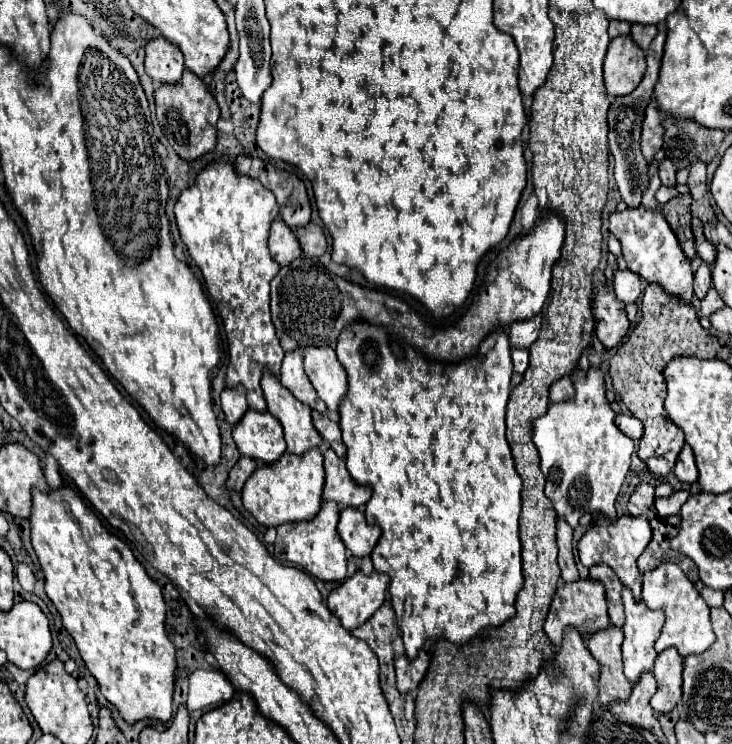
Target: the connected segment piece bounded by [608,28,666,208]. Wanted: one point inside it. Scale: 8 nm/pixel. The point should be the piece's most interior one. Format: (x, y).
(626, 113)

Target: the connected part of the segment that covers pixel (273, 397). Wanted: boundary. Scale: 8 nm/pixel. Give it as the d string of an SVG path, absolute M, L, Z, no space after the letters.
M264 370L262 374L262 390L268 412L276 416L284 428L288 452L302 456L306 450L322 444L322 438L310 418L310 406L296 400L290 390L284 388L276 376L272 376L270 370Z

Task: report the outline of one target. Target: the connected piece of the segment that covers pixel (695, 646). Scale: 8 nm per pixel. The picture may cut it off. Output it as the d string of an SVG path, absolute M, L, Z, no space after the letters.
M664 562L658 568L646 572L642 586L642 600L648 604L648 608L662 610L666 614L666 624L660 632L660 638L656 640L656 652L674 646L682 656L690 656L690 654L702 654L706 648L714 644L716 638L710 626L710 608L678 564Z

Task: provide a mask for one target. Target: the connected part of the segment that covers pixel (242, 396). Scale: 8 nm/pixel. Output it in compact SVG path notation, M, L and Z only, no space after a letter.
M242 384L236 388L224 388L220 398L222 398L222 410L226 414L226 420L230 426L234 426L244 416L244 412L248 410L246 388L242 388Z

